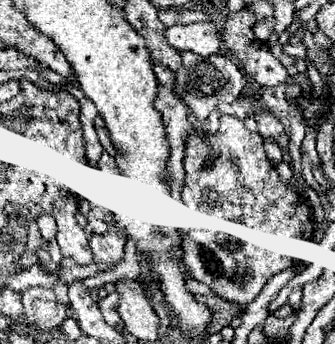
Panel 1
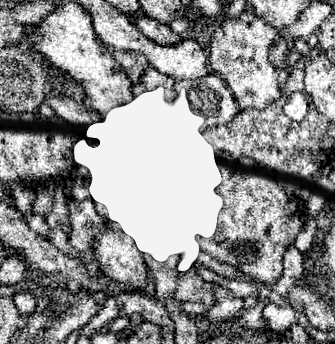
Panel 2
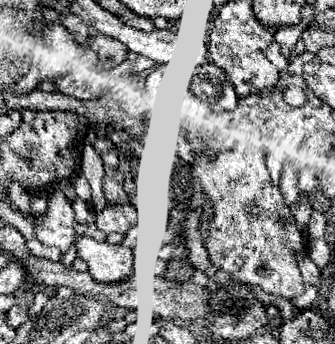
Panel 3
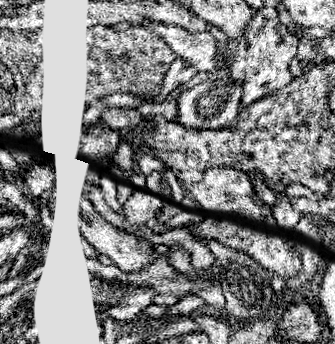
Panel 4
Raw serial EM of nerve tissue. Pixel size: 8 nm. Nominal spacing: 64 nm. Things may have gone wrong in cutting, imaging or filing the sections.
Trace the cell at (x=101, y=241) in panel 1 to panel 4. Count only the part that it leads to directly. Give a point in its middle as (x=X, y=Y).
(x=142, y=210)

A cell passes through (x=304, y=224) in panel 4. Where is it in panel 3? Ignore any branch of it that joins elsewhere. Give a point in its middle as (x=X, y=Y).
(x=317, y=228)

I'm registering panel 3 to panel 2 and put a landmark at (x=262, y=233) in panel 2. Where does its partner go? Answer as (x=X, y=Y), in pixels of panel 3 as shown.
(x=281, y=255)

